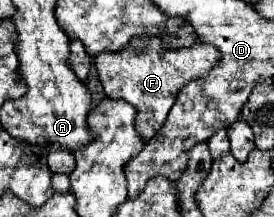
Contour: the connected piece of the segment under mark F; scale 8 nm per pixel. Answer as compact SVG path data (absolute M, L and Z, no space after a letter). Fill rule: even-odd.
M151 37L133 39L121 53L101 53L97 55L95 65L107 97L123 99L137 109L135 127L147 143L157 135L159 127L163 127L167 113L177 99L177 91L181 91L181 87L193 79L205 79L205 73L217 65L217 59L221 59L221 53L209 43L199 41L189 49L185 47L175 51L161 51L161 39Z

